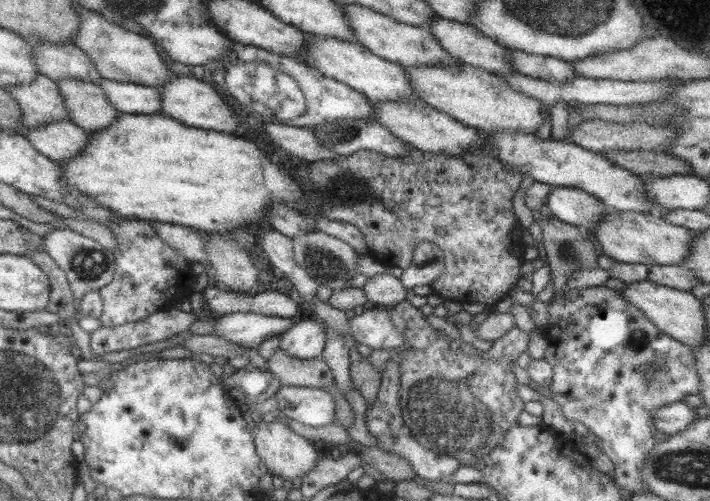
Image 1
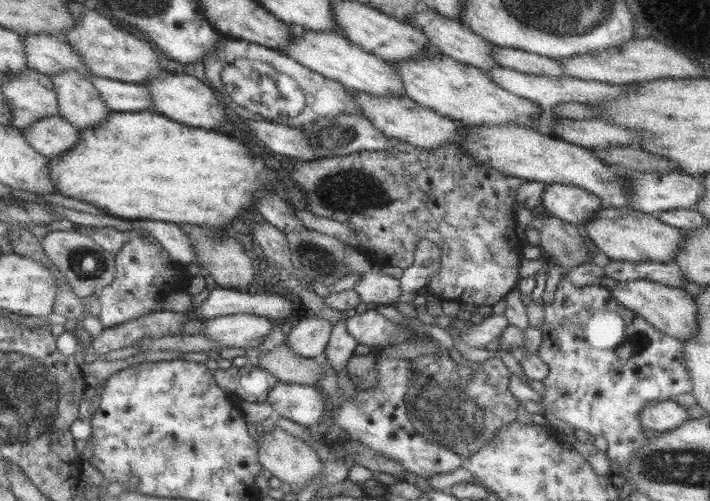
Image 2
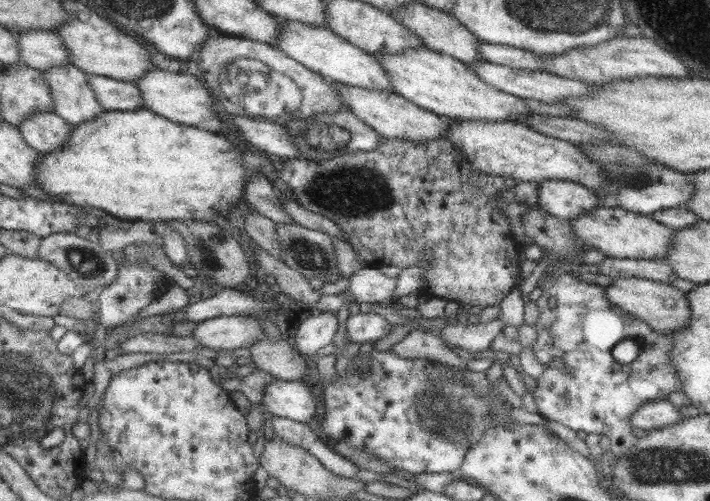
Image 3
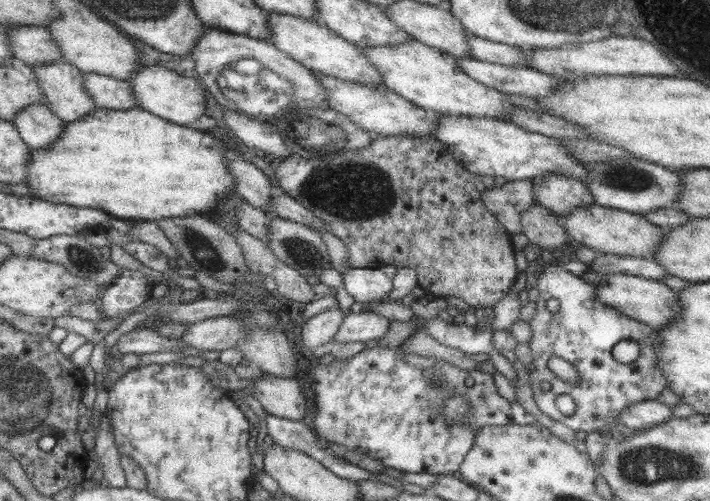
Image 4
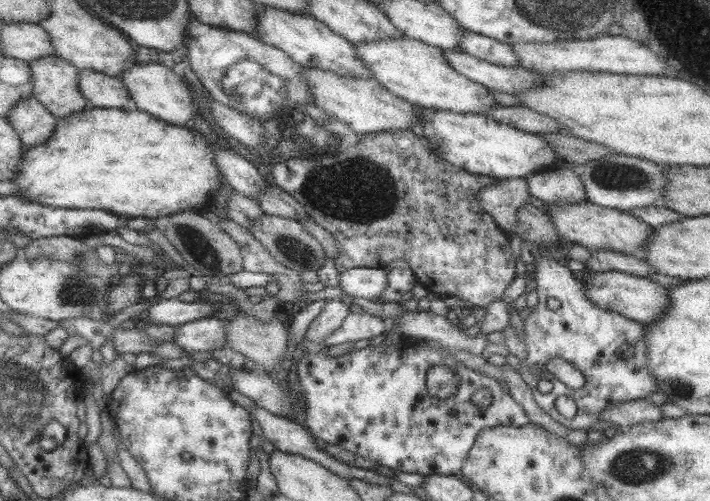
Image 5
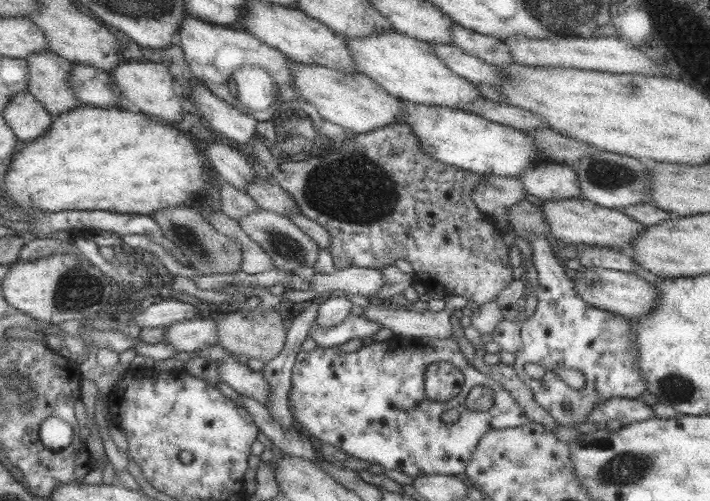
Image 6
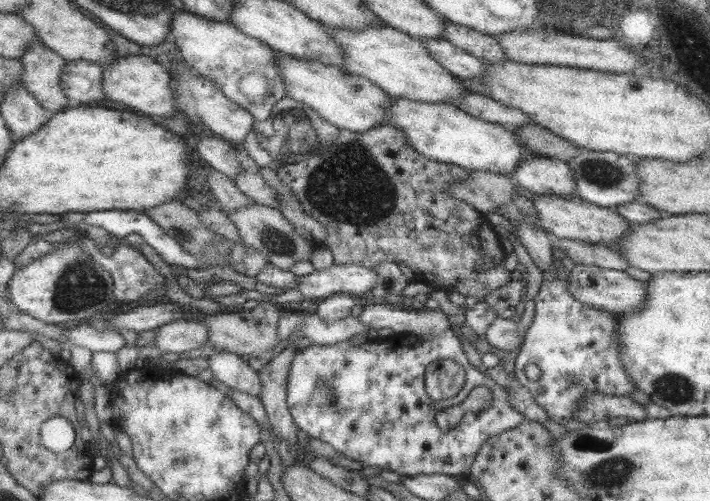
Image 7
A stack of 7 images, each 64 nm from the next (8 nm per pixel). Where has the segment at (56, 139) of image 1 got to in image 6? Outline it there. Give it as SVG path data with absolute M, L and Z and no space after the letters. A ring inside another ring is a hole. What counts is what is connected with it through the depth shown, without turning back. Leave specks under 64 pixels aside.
M17 92L5 104L1 116L19 142L35 140L37 136L45 134L53 122L53 116L29 92Z

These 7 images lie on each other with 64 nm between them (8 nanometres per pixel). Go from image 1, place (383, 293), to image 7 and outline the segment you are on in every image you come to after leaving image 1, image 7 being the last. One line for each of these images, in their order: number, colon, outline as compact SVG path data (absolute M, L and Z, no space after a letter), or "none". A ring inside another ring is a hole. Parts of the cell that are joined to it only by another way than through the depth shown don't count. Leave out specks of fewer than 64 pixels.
2: M367 270L363 274L357 274L357 284L353 286L353 292L357 294L359 302L365 306L367 304L395 306L401 296L399 280L379 270Z
3: M361 268L353 272L347 282L347 294L355 304L389 304L393 302L393 290L397 286L395 278L387 278L379 268Z
4: M351 268L341 278L345 292L359 304L385 302L393 286L381 268Z
5: M349 268L345 272L337 272L337 288L351 298L377 300L387 288L387 276L381 268Z
6: M349 266L335 270L331 274L313 274L309 280L309 290L313 296L327 296L331 292L345 292L347 296L363 296L373 300L375 292L383 284L381 272L373 268Z
7: M343 264L327 270L313 270L307 276L295 278L293 290L303 296L303 300L323 300L335 294L361 296L371 294L375 286L375 272L357 264Z

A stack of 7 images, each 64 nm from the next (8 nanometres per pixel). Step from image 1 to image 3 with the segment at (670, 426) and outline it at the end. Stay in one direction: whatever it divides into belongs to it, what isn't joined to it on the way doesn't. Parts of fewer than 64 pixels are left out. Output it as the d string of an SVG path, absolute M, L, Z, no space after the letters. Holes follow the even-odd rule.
M657 400L657 402L645 402L641 404L631 416L629 416L629 424L633 428L641 428L641 430L657 430L663 428L667 424L673 424L677 420L681 420L683 416L677 412L679 408L675 408L673 404L669 404L667 400Z

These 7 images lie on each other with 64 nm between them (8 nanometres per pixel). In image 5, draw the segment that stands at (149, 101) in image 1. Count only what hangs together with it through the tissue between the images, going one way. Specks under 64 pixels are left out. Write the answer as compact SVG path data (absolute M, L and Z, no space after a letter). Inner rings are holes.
M87 68L79 70L77 86L91 108L131 108L131 98L119 78Z

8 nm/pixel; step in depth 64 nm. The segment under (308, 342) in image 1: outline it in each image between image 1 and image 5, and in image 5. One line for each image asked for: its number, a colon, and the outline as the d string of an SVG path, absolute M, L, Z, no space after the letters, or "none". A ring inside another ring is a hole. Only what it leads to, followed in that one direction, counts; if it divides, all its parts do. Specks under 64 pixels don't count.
2: M309 316L291 330L291 334L287 336L287 344L295 354L303 358L321 360L325 346L329 342L331 328L333 328L333 322L329 318Z
3: M337 312L329 314L317 314L311 318L305 318L297 330L295 330L295 346L299 348L301 354L311 354L315 356L319 348L335 342L335 334L337 334Z
4: M337 304L333 308L329 308L327 312L321 312L313 318L309 318L301 326L301 340L303 340L305 348L309 350L313 346L321 346L325 342L331 342L335 332L343 324L343 320L345 320L345 314L341 312L341 308Z
5: M325 300L323 310L309 324L305 332L305 340L321 344L323 338L327 338L333 330L337 330L345 322L345 318L351 314L349 310L351 310L351 304L347 306L343 300Z

